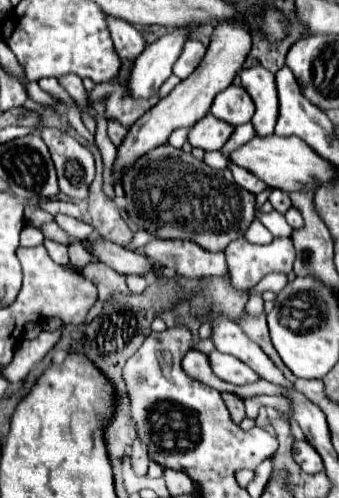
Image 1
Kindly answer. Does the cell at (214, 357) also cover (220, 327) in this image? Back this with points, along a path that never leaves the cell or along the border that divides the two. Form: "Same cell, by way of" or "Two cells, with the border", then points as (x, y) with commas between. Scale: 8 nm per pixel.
Two cells, with the border (216, 349), (219, 352), (231, 354), (231, 356), (239, 358), (241, 362), (245, 362), (247, 366), (250, 366), (257, 374), (259, 374), (260, 379)

